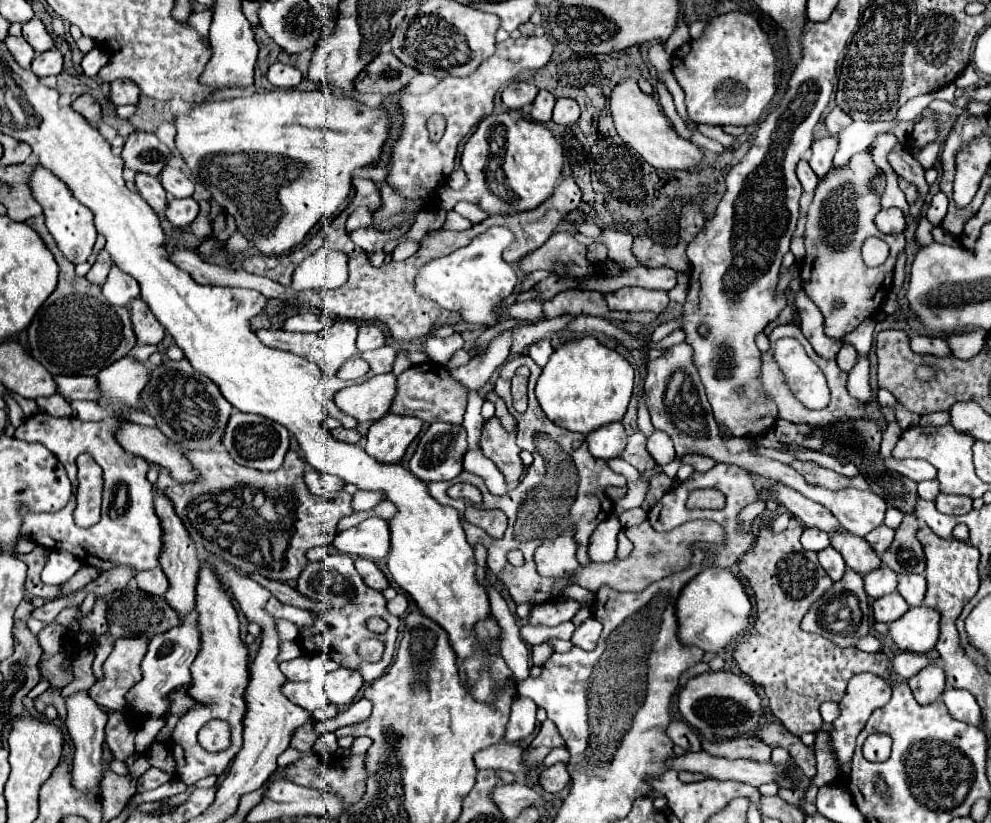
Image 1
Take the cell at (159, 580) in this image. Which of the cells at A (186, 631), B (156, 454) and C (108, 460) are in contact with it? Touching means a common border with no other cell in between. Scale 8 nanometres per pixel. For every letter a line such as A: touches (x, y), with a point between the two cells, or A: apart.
A: apart
B: apart
C: touches (146, 570)

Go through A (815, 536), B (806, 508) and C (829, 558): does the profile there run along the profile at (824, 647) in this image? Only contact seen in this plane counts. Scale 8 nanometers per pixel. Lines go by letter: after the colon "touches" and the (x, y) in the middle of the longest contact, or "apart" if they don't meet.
A: touches (803, 545)
B: touches (799, 520)
C: touches (824, 568)

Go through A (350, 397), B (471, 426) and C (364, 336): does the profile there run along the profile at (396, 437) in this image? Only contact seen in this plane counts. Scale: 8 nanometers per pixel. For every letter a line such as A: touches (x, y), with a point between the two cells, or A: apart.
A: touches (380, 418)
B: apart
C: apart

